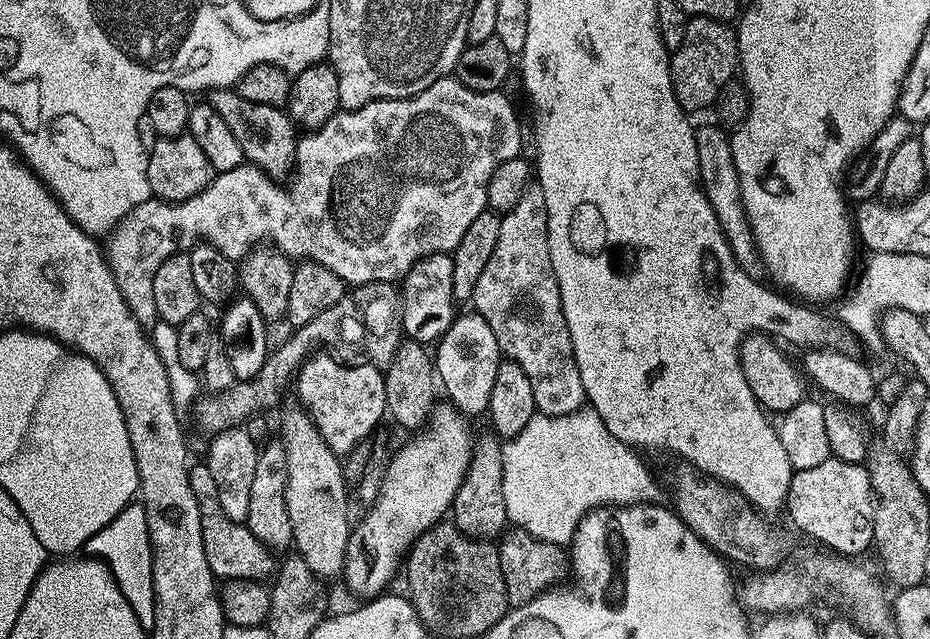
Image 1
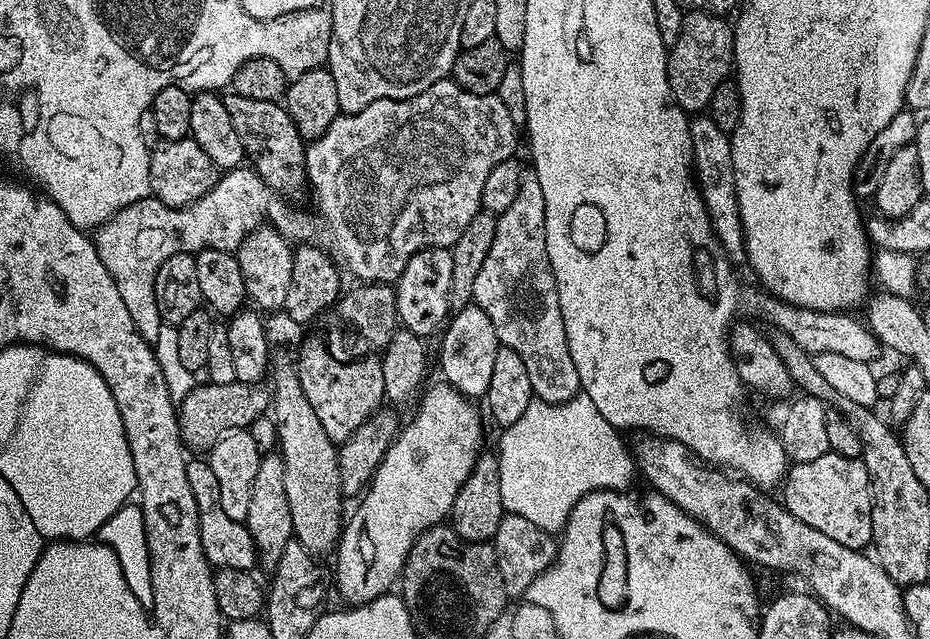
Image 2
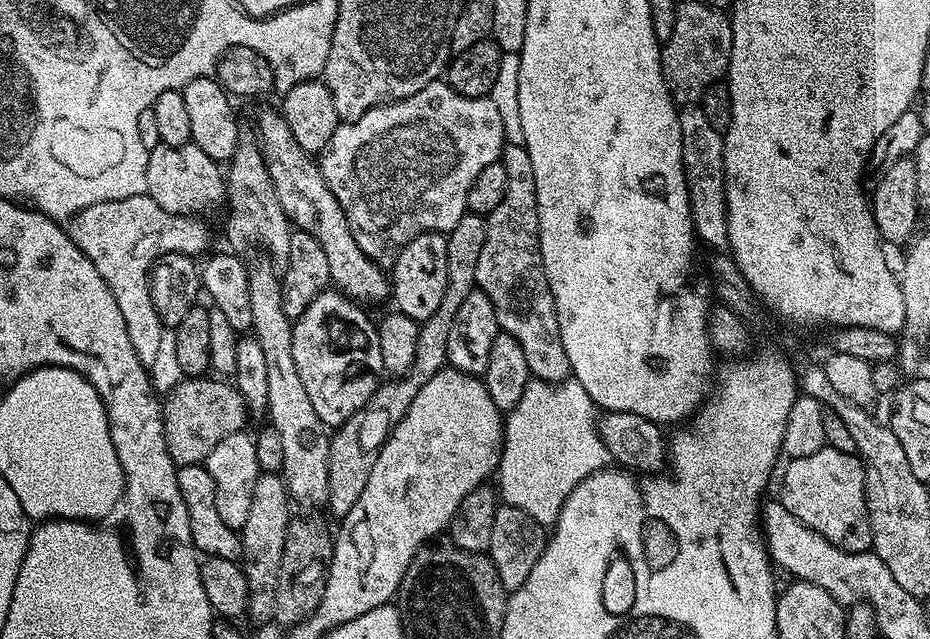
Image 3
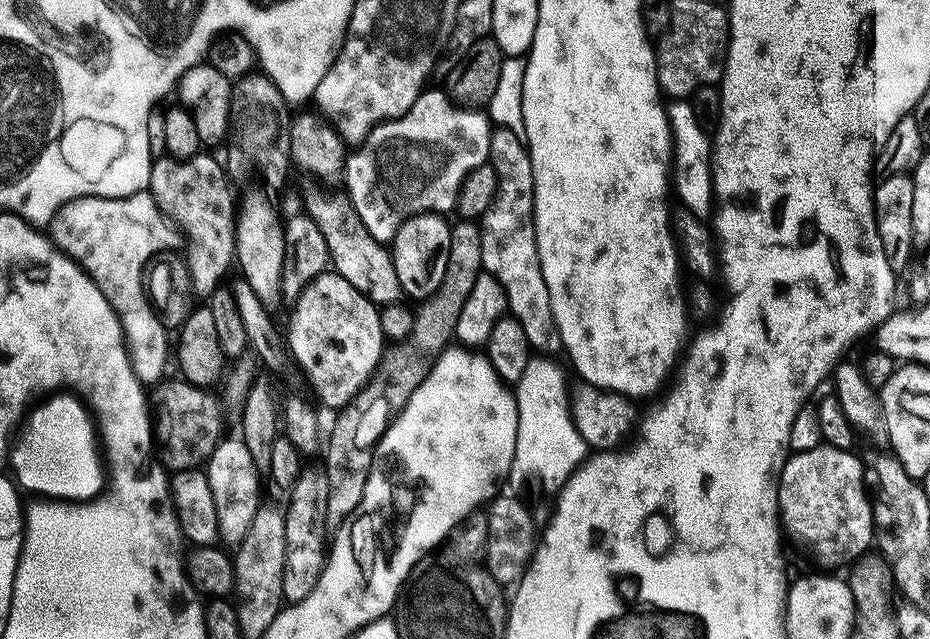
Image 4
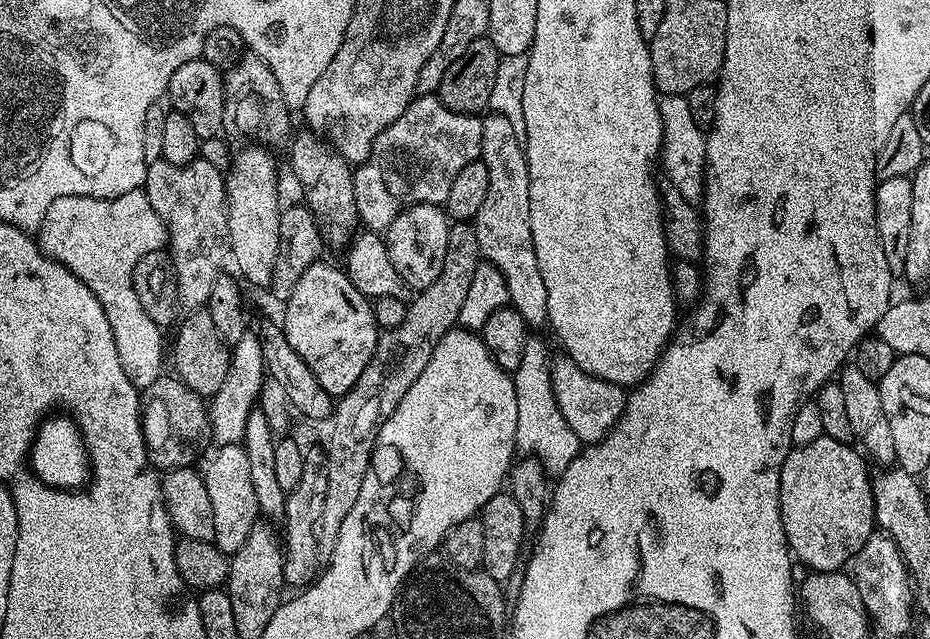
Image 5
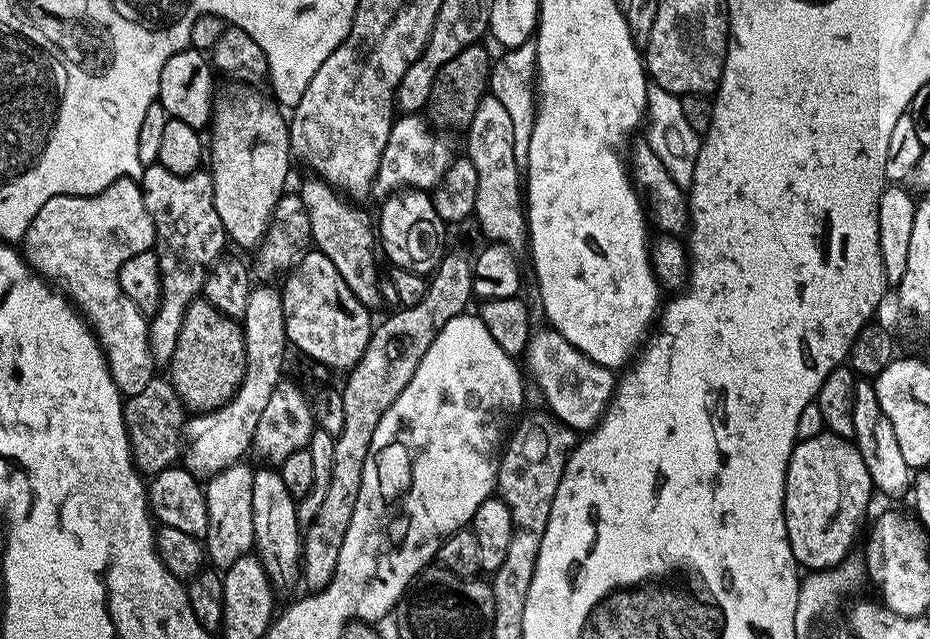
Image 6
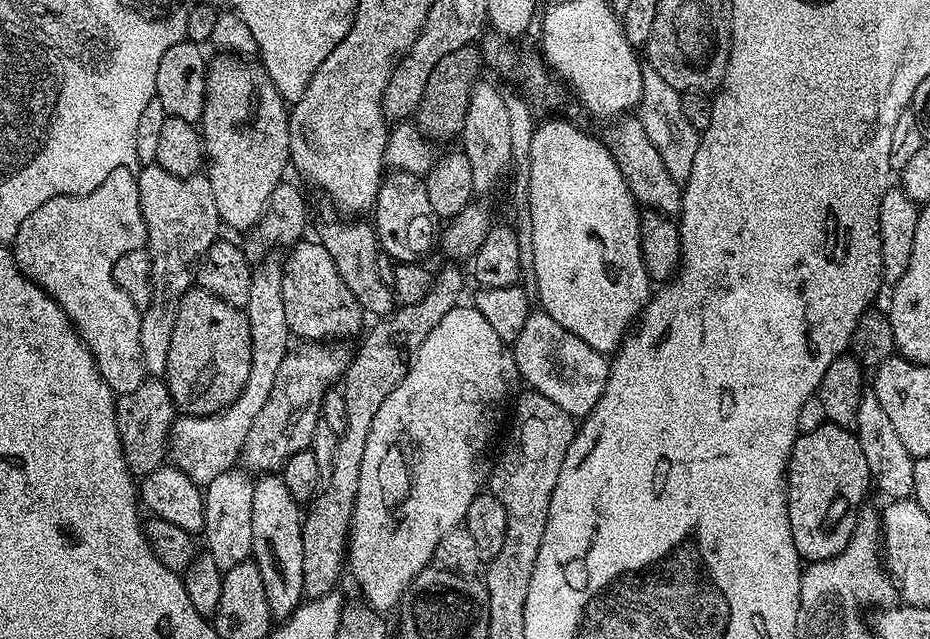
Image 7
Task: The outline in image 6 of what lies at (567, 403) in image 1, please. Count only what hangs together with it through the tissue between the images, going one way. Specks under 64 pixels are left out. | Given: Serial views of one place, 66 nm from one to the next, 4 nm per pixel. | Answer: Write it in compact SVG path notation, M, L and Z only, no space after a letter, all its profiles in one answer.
M491 94L484 95L474 110L474 118L466 129L468 152L466 158L474 162L478 170L478 202L474 220L480 223L485 241L504 244L511 250L526 244L528 240L528 217L526 215L526 192L522 187L522 171L514 162L513 122L509 112Z

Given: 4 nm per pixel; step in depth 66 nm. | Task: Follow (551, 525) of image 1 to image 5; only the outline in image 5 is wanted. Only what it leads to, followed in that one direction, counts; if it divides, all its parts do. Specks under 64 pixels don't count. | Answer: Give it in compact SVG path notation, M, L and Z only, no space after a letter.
M530 334L526 340L521 365L512 374L515 397L518 398L516 447L521 453L534 455L547 471L554 470L553 473L558 474L567 469L576 455L579 455L582 445L567 426L558 408L552 388L551 365L547 356L548 348L545 342L536 334Z

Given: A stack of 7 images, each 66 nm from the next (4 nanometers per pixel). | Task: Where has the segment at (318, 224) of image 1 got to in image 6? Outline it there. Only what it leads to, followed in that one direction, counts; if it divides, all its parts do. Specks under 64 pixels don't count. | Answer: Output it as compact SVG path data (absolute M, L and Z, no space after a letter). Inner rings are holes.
M404 114L393 123L374 181L374 192L380 195L380 198L387 198L401 190L431 190L452 163L454 153L448 149L447 142L435 132L437 129L422 117L420 114ZM135 179L116 180L106 190L93 196L55 196L34 214L30 226L22 241L22 255L31 267L49 281L61 280L63 291L79 306L86 315L101 347L108 357L108 368L112 377L119 376L153 376L158 372L156 360L152 357L152 346L148 341L149 317L143 316L126 298L120 285L120 267L126 258L134 254L149 251L155 245L156 231L154 222L146 210L144 194Z

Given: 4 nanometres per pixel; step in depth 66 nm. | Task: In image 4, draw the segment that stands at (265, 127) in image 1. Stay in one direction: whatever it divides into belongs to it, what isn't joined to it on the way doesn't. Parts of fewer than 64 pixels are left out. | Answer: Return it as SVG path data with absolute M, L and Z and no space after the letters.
M312 184L304 192L303 211L312 219L314 226L322 230L322 238L326 238L326 250L331 267L372 304L383 306L397 303L402 293L391 251L369 236L362 218L358 218L358 210L354 210L347 191L339 191L327 192L326 189Z

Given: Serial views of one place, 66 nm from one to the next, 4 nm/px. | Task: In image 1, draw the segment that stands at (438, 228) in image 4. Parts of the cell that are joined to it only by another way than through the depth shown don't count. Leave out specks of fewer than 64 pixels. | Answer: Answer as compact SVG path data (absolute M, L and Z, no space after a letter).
M447 252L422 258L402 277L401 322L403 335L425 346L435 345L450 330L458 315L454 294L454 262Z

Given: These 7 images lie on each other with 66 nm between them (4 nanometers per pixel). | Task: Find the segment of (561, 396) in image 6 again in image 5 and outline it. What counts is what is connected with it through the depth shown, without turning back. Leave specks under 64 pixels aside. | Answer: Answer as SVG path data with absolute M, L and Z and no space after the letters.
M566 354L551 361L553 394L567 426L580 440L581 445L599 444L619 422L626 411L626 392L621 385L611 384L582 370Z

